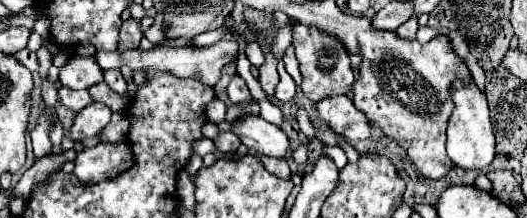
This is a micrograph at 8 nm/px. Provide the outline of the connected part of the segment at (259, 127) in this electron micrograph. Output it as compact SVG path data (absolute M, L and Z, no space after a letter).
M243 113L239 119L233 121L231 131L251 153L261 153L279 159L285 159L291 153L291 143L287 135L277 125L267 123L259 115Z

